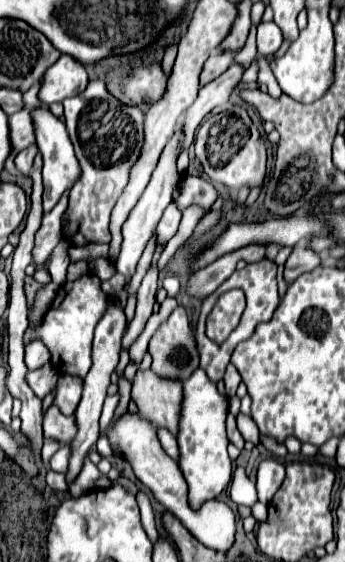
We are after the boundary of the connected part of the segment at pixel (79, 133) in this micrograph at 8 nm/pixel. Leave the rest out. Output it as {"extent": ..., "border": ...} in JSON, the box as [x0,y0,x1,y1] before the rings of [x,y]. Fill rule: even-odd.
{"extent":[62,79,144,245],"border":[[[90,79],[88,87],[76,95],[76,97],[68,97],[62,101],[64,105],[64,123],[70,135],[70,141],[74,145],[76,151],[76,159],[80,161],[80,179],[76,181],[76,185],[72,185],[70,191],[70,205],[68,205],[68,225],[64,227],[64,235],[68,237],[68,241],[72,245],[86,245],[86,243],[110,243],[110,231],[108,231],[108,223],[110,223],[110,211],[114,207],[114,203],[118,201],[118,197],[122,195],[126,183],[128,183],[128,171],[134,163],[134,159],[138,157],[140,145],[142,145],[142,121],[144,121],[144,113],[140,111],[140,107],[128,107],[118,103],[104,87],[102,79]],[[124,125],[132,127],[132,135],[130,131],[124,131]]]}

